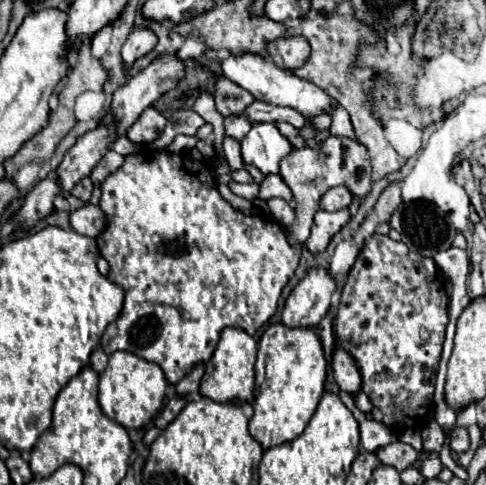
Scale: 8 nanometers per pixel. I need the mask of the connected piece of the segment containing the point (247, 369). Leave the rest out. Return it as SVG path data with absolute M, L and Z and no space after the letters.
M224 327L220 341L212 357L204 365L204 377L200 381L200 393L218 403L228 401L254 401L254 361L256 361L256 341L244 329Z

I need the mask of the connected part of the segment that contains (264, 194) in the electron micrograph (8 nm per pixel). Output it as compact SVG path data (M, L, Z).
M268 175L262 183L260 183L260 195L262 201L268 201L272 197L282 197L288 203L292 202L292 191L290 187L282 181L280 175Z

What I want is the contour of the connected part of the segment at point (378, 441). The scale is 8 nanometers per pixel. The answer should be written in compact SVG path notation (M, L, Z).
M341 391L339 393L341 401L350 409L353 413L356 421L360 423L360 445L364 451L368 453L376 453L378 449L394 443L398 437L394 435L394 431L390 427L386 427L384 423L380 421L370 421L366 419L365 413L361 412L355 405L353 396Z

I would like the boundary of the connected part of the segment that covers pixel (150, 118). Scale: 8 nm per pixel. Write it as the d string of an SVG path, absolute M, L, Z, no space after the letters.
M148 107L142 111L142 115L136 119L136 123L126 131L126 137L132 143L150 143L156 141L160 137L160 133L164 131L164 115L160 111L156 111L154 107Z

